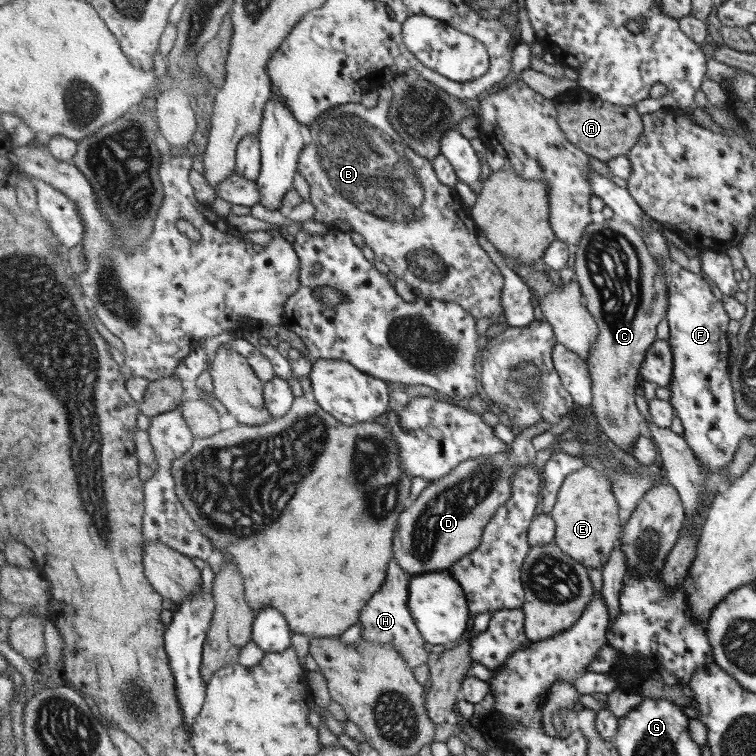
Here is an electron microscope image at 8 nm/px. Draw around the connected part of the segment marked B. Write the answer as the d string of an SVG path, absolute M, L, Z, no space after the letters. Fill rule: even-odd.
M388 83L388 86L381 88L381 102L379 102L379 106L367 108L367 106L359 102L337 106L335 109L327 110L315 121L313 126L309 126L306 129L308 141L300 155L298 172L305 178L307 184L309 184L311 201L315 207L313 220L332 227L337 219L347 221L351 226L351 231L355 231L363 236L365 245L373 251L376 260L385 263L389 271L393 272L397 278L401 278L409 284L415 295L421 294L426 298L439 299L447 304L455 302L463 306L465 310L471 311L478 319L490 318L490 320L495 321L501 314L505 314L505 310L503 310L503 292L506 286L506 278L498 265L495 264L494 260L490 258L490 255L482 248L481 233L477 223L473 220L472 211L459 199L455 188L443 184L435 172L432 159L425 158L400 139L399 132L395 130L390 118L391 101L393 100L394 90L391 86L389 88Z

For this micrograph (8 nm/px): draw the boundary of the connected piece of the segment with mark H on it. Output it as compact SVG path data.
M395 558L390 562L390 572L383 588L371 597L369 604L362 610L362 617L359 625L363 625L363 640L369 643L393 643L407 659L407 663L412 668L429 665L431 654L429 645L425 642L421 631L415 624L414 616L410 611L410 582L415 575L407 572Z

